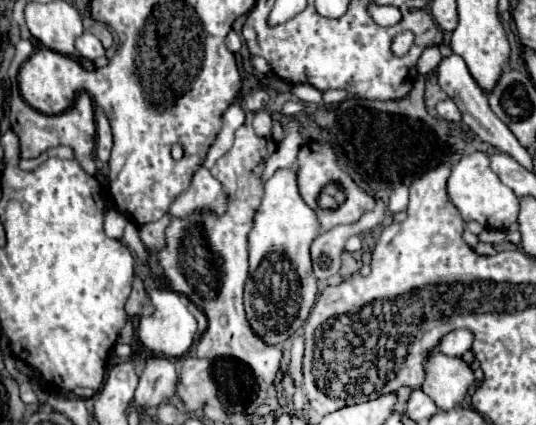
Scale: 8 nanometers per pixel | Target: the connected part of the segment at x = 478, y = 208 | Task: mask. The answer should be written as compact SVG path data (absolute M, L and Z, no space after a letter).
M470 152L464 156L448 178L448 196L460 210L464 222L480 222L484 228L508 230L510 224L516 222L518 214L518 198L516 194L490 170L490 160L484 152Z

